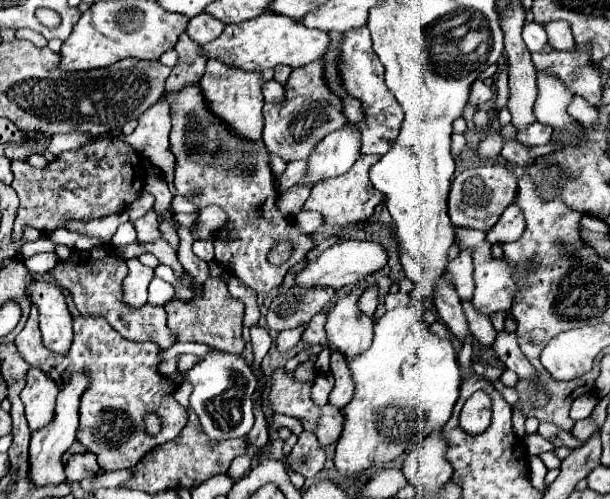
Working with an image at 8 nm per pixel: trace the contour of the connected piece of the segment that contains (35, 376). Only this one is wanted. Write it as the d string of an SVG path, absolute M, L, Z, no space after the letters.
M30 366L26 374L26 388L20 398L26 406L26 420L30 430L38 430L52 420L58 384L50 380L38 366Z

